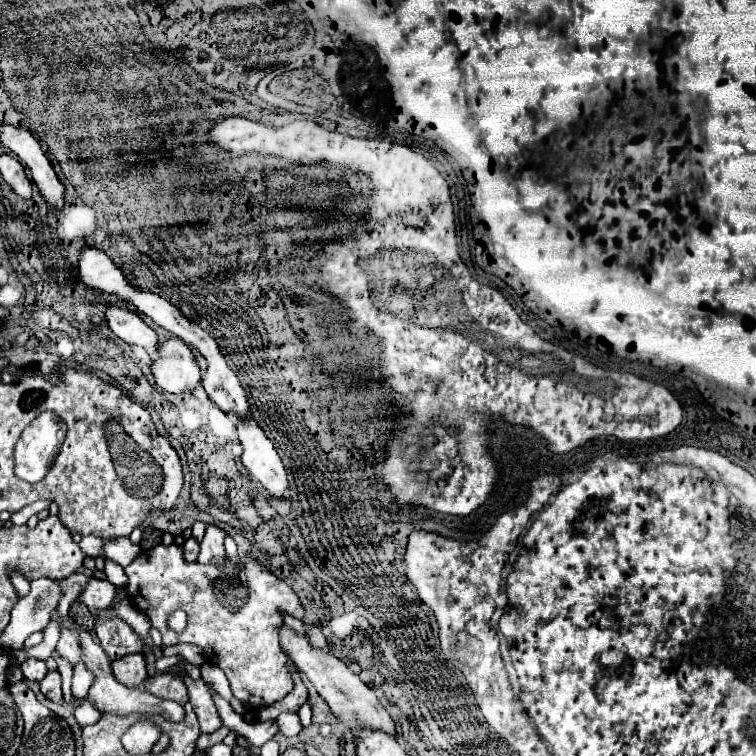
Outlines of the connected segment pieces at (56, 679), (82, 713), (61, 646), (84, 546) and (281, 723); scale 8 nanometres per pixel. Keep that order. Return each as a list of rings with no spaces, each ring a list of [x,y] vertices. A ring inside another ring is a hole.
[[[47,672],[45,678],[39,682],[41,692],[55,704],[65,704],[63,694],[61,694],[61,674],[59,672]]]
[[[85,698],[79,706],[77,706],[77,710],[75,710],[75,720],[81,724],[81,726],[87,726],[87,724],[95,724],[99,718],[101,718],[101,712],[99,712],[99,708],[89,700],[89,698]]]
[[[63,628],[57,643],[57,654],[75,668],[81,662],[81,646],[77,646],[77,633],[75,630]]]
[[[83,536],[79,542],[79,548],[83,550],[83,554],[87,554],[91,558],[105,556],[103,554],[103,540],[99,536]]]
[[[283,712],[275,721],[278,725],[279,732],[286,737],[296,736],[302,729],[298,715],[291,712]]]

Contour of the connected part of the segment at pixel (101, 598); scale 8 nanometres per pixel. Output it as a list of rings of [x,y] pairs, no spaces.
[[[91,578],[87,582],[87,586],[81,592],[81,602],[93,612],[93,610],[101,610],[101,608],[109,608],[113,596],[117,594],[117,588],[109,582],[109,580],[97,580]]]

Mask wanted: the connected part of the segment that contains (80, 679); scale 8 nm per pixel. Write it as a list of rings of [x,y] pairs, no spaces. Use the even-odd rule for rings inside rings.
[[[83,662],[73,670],[73,686],[71,686],[71,694],[77,702],[81,702],[87,696],[87,690],[93,682],[93,674],[83,666]]]

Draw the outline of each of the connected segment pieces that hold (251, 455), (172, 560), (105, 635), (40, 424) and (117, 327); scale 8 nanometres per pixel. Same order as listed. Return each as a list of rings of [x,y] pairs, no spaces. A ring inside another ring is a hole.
[[[251,416],[239,418],[237,432],[239,444],[243,448],[241,462],[245,464],[245,468],[269,494],[273,494],[275,498],[285,496],[289,488],[287,474],[271,440],[263,434],[259,424]]]
[[[159,544],[151,550],[141,552],[125,568],[125,574],[129,578],[127,582],[129,600],[161,632],[163,648],[183,642],[201,646],[207,662],[217,664],[229,678],[231,692],[237,700],[251,706],[271,706],[293,690],[293,678],[287,670],[287,660],[277,642],[277,624],[283,624],[283,612],[295,618],[303,618],[303,606],[299,604],[295,592],[285,584],[285,580],[273,576],[265,566],[257,564],[255,560],[245,560],[241,574],[229,562],[225,562],[225,568],[205,568],[205,564],[197,562],[187,564],[183,560],[183,548],[175,544],[171,546]],[[173,610],[183,610],[187,614],[187,628],[183,632],[173,632],[165,628],[165,616],[169,616]]]
[[[121,618],[95,620],[95,636],[111,660],[123,658],[125,654],[141,652],[143,646],[139,636]]]
[[[51,410],[39,414],[15,446],[15,474],[25,482],[39,482],[53,466],[65,440],[67,426]]]
[[[107,306],[105,308],[105,320],[115,336],[119,336],[127,344],[143,346],[145,350],[151,350],[157,346],[157,334],[137,316],[133,310]]]

